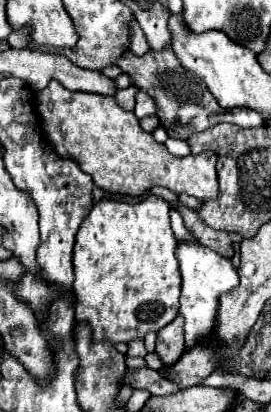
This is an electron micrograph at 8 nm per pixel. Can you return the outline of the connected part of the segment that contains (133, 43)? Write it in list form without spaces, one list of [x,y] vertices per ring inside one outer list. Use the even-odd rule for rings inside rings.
[[[132,19],[132,25],[130,25],[130,33],[132,33],[132,37],[130,37],[130,51],[132,51],[134,55],[144,55],[146,51],[150,51],[144,33],[142,33],[140,25],[138,25],[134,19]]]

